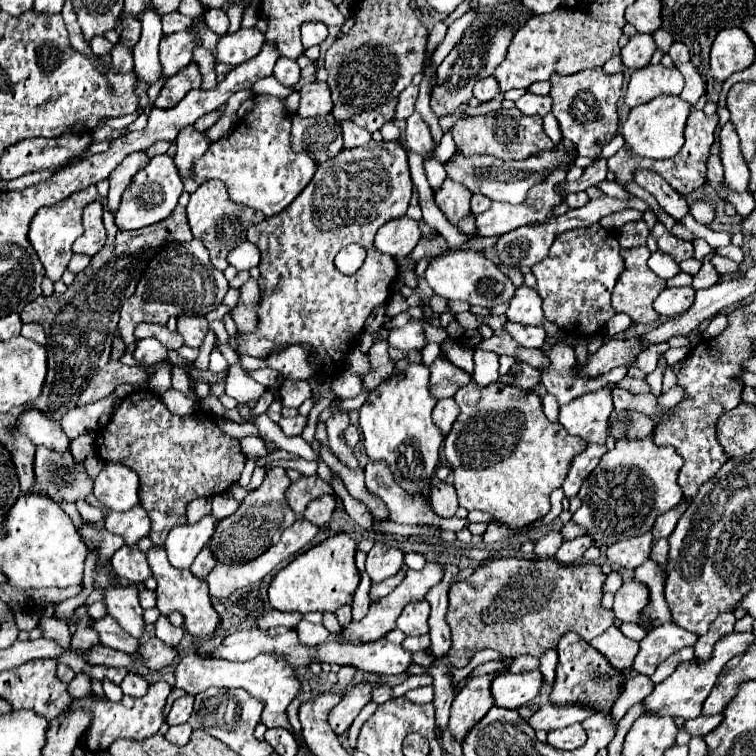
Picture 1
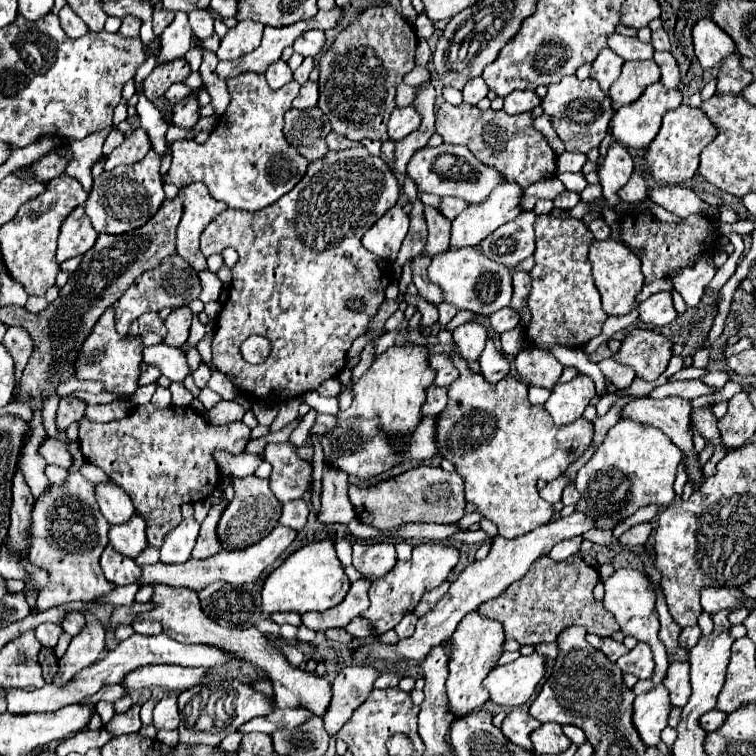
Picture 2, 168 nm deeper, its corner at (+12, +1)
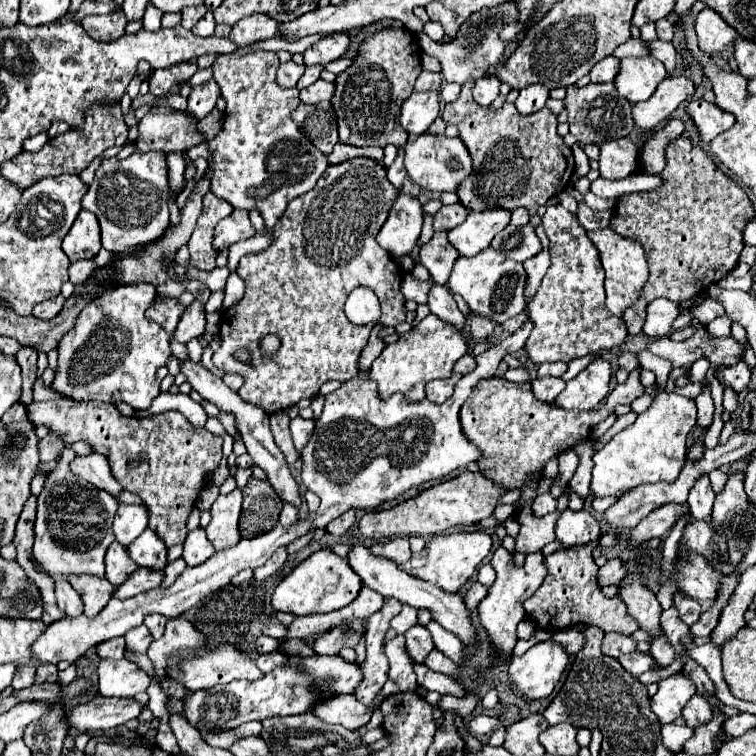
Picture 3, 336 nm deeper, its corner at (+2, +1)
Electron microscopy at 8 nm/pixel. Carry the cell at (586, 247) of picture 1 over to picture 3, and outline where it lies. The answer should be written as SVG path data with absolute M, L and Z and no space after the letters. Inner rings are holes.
M548 206L542 216L542 226L550 238L550 268L542 278L540 288L528 302L528 316L534 324L526 352L532 362L570 362L592 352L602 352L624 342L626 326L604 306L604 270L596 246L578 224L578 218L564 206Z

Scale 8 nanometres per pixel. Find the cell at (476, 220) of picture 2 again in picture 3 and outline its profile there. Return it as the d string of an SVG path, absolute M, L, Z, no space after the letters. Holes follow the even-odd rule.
M506 210L468 212L466 220L448 232L448 242L460 252L460 256L474 256L488 248L492 238L504 230L508 222L510 212Z

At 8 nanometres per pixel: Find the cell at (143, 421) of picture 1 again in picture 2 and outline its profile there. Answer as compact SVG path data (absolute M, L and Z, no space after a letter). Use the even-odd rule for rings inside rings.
M144 404L144 406L136 406L122 420L112 420L106 424L88 422L86 418L82 418L80 420L80 450L90 464L102 468L108 478L112 478L118 486L122 486L128 492L128 496L132 498L136 506L136 512L142 514L142 518L146 520L148 546L160 548L164 534L168 534L168 530L176 528L182 522L180 506L184 502L194 504L198 500L204 500L214 490L220 488L222 474L214 460L214 452L224 450L230 454L242 454L244 446L250 440L250 432L252 430L244 422L214 426L206 420L206 416L198 414L190 406L186 408L170 406L164 410L156 410L152 404Z

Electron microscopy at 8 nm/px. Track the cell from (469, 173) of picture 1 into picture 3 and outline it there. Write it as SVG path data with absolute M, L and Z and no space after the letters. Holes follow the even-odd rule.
M428 134L410 138L404 144L404 166L408 176L426 190L436 192L456 192L458 182L472 172L470 154L460 138L448 138L444 134Z

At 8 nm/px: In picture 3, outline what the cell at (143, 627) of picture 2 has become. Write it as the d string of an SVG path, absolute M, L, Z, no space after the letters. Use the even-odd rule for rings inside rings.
M148 614L148 616L144 618L144 624L148 626L148 630L150 630L150 634L152 634L154 638L160 638L160 636L164 634L166 622L168 622L168 618L162 618L162 614Z

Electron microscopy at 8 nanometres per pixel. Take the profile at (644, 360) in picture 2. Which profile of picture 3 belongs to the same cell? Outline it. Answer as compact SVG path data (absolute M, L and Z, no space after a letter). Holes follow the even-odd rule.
M696 330L688 340L682 342L674 342L668 336L658 338L648 344L648 350L670 360L672 366L677 368L690 367L698 358L706 358L710 364L738 364L744 356L746 344L734 340L732 336L716 338L704 330ZM724 352L728 352L728 358Z

